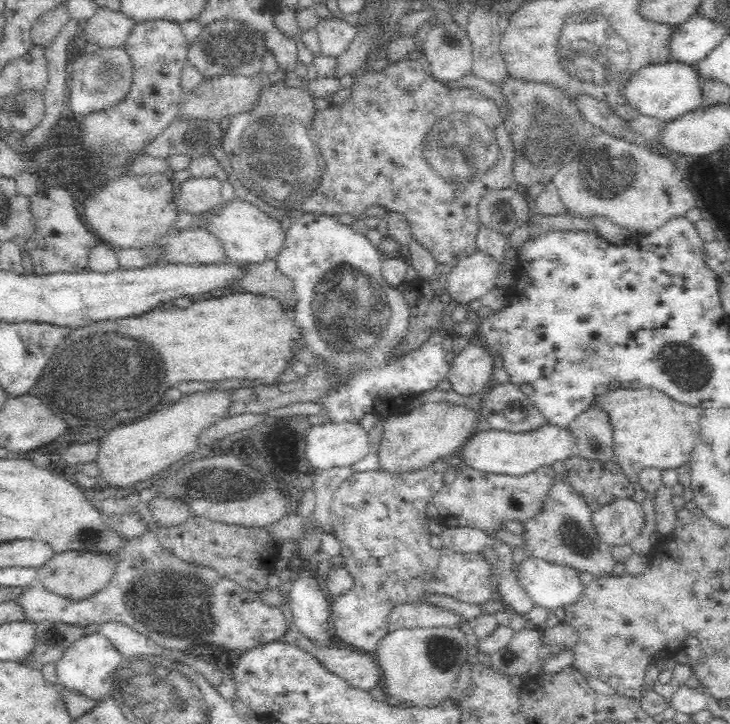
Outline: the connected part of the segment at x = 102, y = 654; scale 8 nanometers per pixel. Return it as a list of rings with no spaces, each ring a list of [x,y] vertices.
[[[98,632],[87,634],[78,638],[78,640],[74,640],[66,648],[60,660],[55,662],[56,676],[58,683],[66,689],[99,700],[110,692],[108,674],[112,674],[123,661],[124,658],[118,652],[118,649],[104,635]]]

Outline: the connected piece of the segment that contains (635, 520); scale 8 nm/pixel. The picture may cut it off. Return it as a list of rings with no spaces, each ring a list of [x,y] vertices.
[[[627,497],[599,506],[590,521],[600,541],[615,547],[628,545],[638,538],[646,520],[642,505]]]

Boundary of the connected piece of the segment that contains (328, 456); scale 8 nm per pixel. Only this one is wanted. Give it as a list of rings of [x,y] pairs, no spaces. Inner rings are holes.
[[[360,421],[354,424],[350,422],[325,422],[323,425],[311,426],[308,429],[308,436],[306,436],[306,454],[310,465],[314,468],[320,468],[320,470],[326,470],[326,468],[334,468],[334,466],[350,466],[355,464],[359,460],[362,460],[369,452],[376,452],[379,444],[371,444],[368,439],[368,432],[360,426]]]

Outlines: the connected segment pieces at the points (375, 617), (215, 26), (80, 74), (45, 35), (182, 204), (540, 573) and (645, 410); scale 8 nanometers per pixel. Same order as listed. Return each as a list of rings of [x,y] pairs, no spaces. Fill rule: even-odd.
[[[448,459],[435,461],[433,464],[428,464],[425,468],[415,469],[411,472],[392,472],[384,471],[381,469],[372,470],[369,472],[352,472],[351,476],[342,482],[335,489],[334,498],[332,498],[332,504],[330,504],[330,515],[332,526],[334,527],[334,537],[340,542],[341,556],[344,558],[344,569],[350,573],[352,577],[352,586],[343,592],[334,600],[330,602],[330,623],[333,625],[335,635],[344,640],[344,642],[351,646],[356,646],[359,650],[373,653],[378,643],[389,633],[387,626],[388,616],[392,613],[392,610],[398,604],[429,604],[430,596],[446,596],[447,598],[454,598],[459,602],[479,605],[486,604],[488,600],[494,600],[498,598],[495,580],[498,579],[498,573],[496,573],[496,567],[494,562],[490,562],[483,553],[460,553],[452,549],[445,547],[432,548],[431,546],[431,531],[429,517],[426,514],[426,508],[428,503],[432,503],[434,496],[442,489],[444,484],[444,473],[451,470],[452,467],[449,464]]]
[[[216,20],[201,29],[200,35],[190,42],[188,64],[198,69],[206,78],[242,74],[252,76],[261,71],[260,65],[267,47],[264,39],[236,20]]]
[[[100,47],[98,52],[90,54],[82,52],[69,66],[69,70],[72,74],[72,88],[67,92],[65,111],[74,112],[76,117],[108,110],[128,94],[132,84],[131,61],[122,47]]]
[[[62,3],[50,12],[46,12],[31,29],[32,45],[46,50],[52,44],[52,39],[60,34],[60,30],[70,20],[67,9]]]
[[[192,177],[181,183],[179,199],[176,200],[178,212],[188,212],[192,216],[223,204],[220,198],[221,180],[218,178]]]
[[[527,556],[517,578],[534,605],[554,612],[581,598],[584,584],[579,573],[572,567],[554,564],[537,556]]]
[[[641,386],[640,388],[616,388],[616,390],[604,389],[595,395],[595,404],[599,404],[606,412],[609,412],[613,426],[614,454],[618,459],[624,474],[632,482],[636,482],[638,472],[646,468],[662,470],[677,469],[689,464],[692,458],[696,441],[699,439],[701,429],[701,416],[703,408],[692,407],[670,398],[665,392],[657,388]]]

